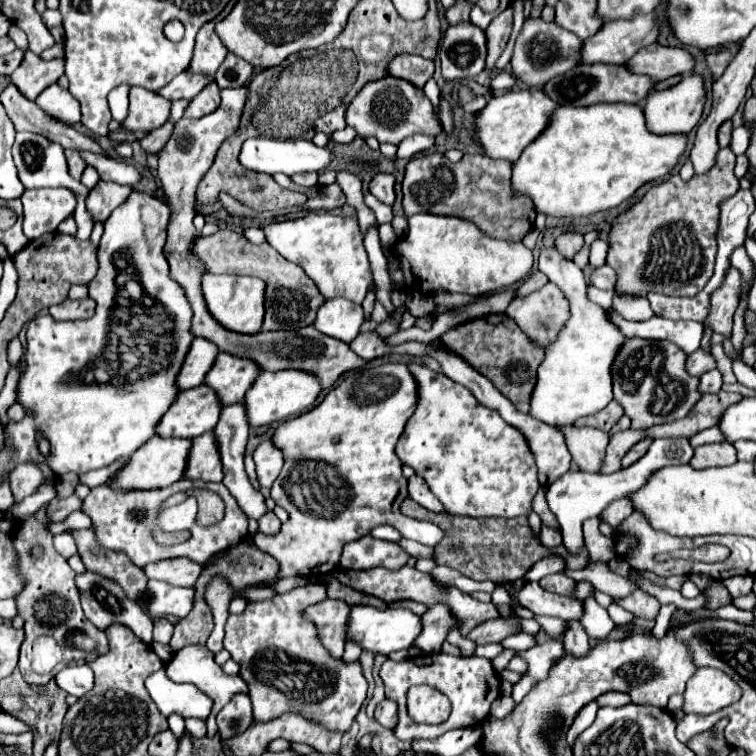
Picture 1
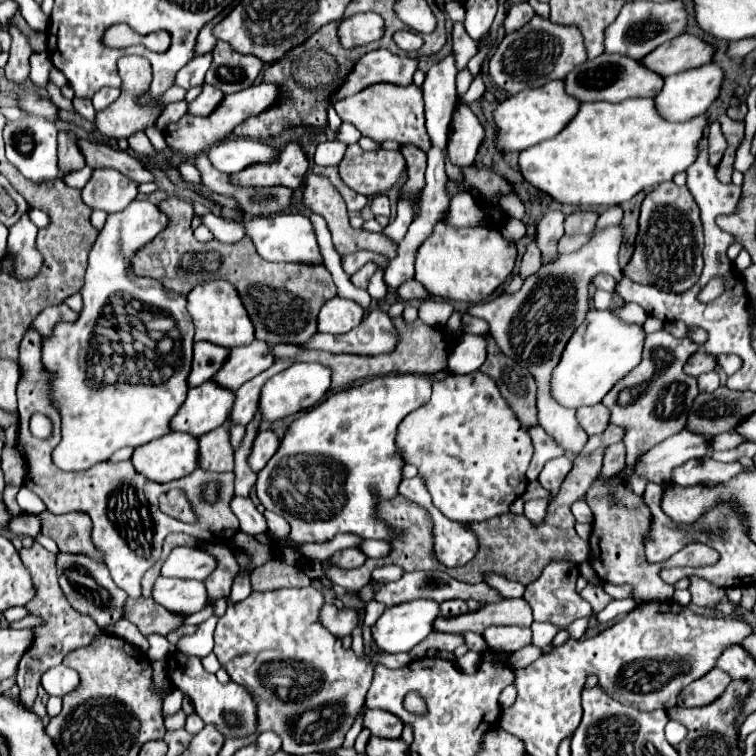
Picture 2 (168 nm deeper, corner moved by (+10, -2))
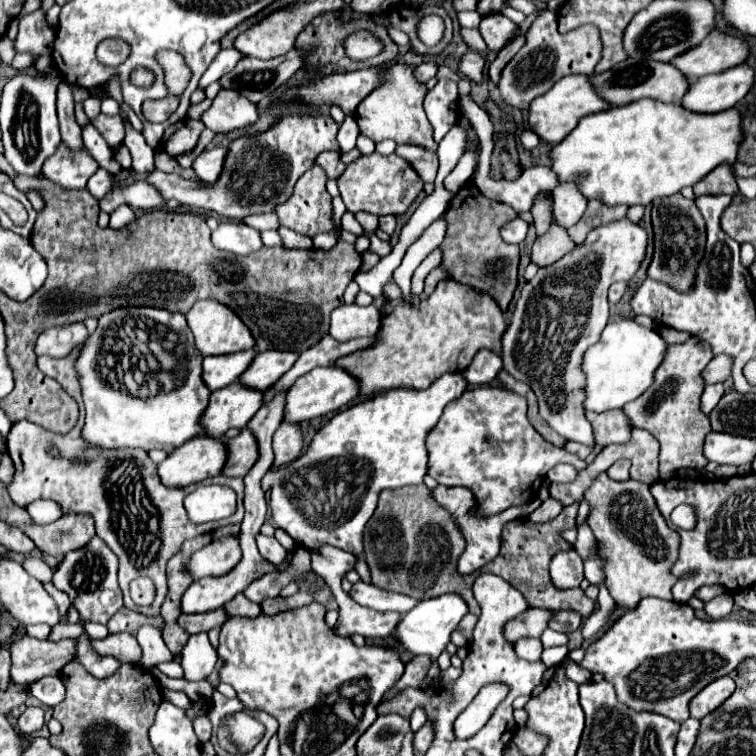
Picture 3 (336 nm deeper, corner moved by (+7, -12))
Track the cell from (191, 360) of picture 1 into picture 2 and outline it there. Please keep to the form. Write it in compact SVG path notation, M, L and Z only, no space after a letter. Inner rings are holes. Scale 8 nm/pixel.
M196 342L194 344L194 362L192 372L188 376L190 386L198 386L202 382L208 382L226 362L230 350L222 346L214 346L212 342Z

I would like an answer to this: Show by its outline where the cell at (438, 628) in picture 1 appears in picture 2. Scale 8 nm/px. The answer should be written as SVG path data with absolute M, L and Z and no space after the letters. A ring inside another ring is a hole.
M524 598L520 600L502 600L494 604L486 604L478 612L468 612L456 618L442 618L434 622L436 632L454 632L462 634L464 630L472 630L482 634L488 626L530 626L532 624L532 610Z

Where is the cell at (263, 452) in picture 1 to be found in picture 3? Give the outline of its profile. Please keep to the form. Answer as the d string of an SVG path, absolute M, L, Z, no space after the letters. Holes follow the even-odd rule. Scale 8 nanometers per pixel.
M281 424L273 436L273 466L293 462L303 452L303 434L297 424Z

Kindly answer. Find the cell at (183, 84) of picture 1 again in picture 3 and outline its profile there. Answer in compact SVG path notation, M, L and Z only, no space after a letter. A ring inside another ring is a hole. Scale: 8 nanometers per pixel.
M235 48L221 50L221 52L215 56L213 64L211 64L211 66L205 70L205 74L201 76L201 80L199 80L199 88L203 90L203 88L207 88L211 82L219 80L225 72L231 72L231 68L237 64L239 58L241 58L241 54L239 54Z

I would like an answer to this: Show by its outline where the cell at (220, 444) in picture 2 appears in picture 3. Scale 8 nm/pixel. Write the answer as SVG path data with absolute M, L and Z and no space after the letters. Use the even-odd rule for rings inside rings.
M241 430L239 436L225 440L227 446L227 460L221 470L221 474L231 478L243 478L245 472L253 466L253 460L257 460L257 442L253 440L253 434L249 430Z

